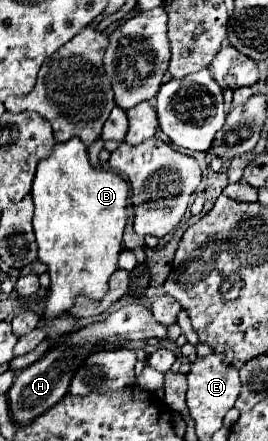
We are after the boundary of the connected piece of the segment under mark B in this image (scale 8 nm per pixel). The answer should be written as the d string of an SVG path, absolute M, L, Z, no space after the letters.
M71 137L67 143L57 143L47 159L41 159L33 179L33 229L39 245L39 261L49 267L51 287L45 299L45 321L51 323L61 313L67 313L77 295L101 299L107 293L107 279L117 271L117 259L123 243L123 229L127 223L127 183L121 175L101 171L91 165L85 143Z

